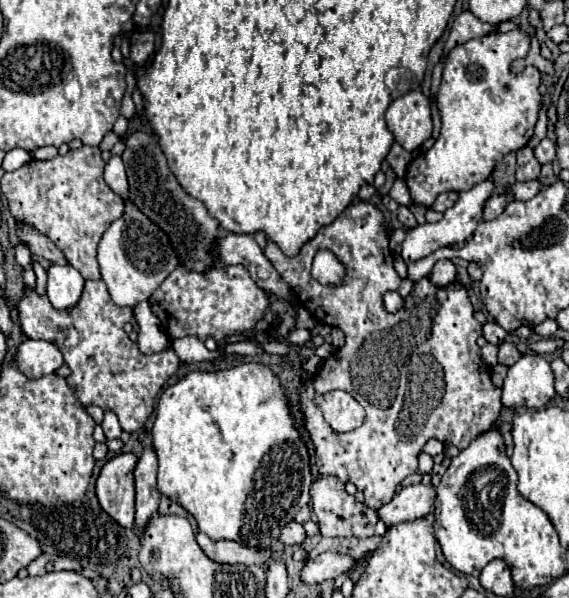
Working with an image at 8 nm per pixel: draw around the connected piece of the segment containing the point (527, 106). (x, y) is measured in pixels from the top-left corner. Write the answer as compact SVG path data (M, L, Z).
M510 30L506 34L492 32L482 38L472 38L450 52L450 56L446 58L442 82L436 94L438 110L442 116L440 136L436 138L434 146L428 152L414 158L410 162L410 168L406 170L406 184L416 204L430 208L440 192L448 192L448 190L462 192L472 188L474 184L486 180L492 174L494 166L508 152L520 150L528 144L538 120L540 106L542 106L542 100L540 100L542 96L538 92L540 72L534 66L524 68L524 72L518 76L510 72L510 62L516 58L526 58L528 50L530 50L530 38L520 30Z

